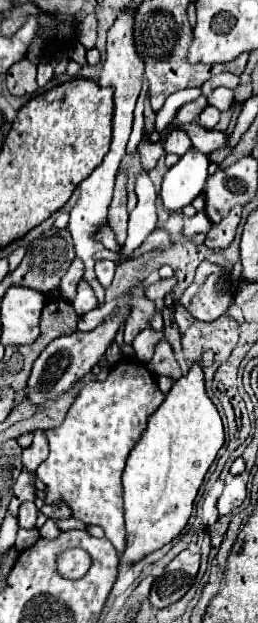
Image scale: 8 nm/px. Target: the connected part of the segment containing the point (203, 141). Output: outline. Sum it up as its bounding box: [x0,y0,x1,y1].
[179,123,225,153]

